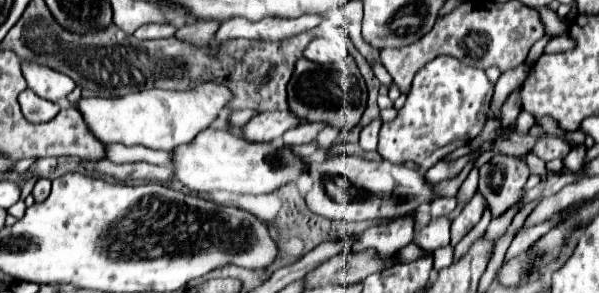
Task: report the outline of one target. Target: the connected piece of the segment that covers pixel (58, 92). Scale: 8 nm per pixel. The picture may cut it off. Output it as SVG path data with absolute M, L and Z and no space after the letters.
M21 62L21 70L23 76L27 80L27 86L41 98L51 100L51 102L59 102L63 98L67 98L71 94L71 90L75 88L75 82L71 82L71 78L63 72L57 72L49 66L43 66L39 62Z

